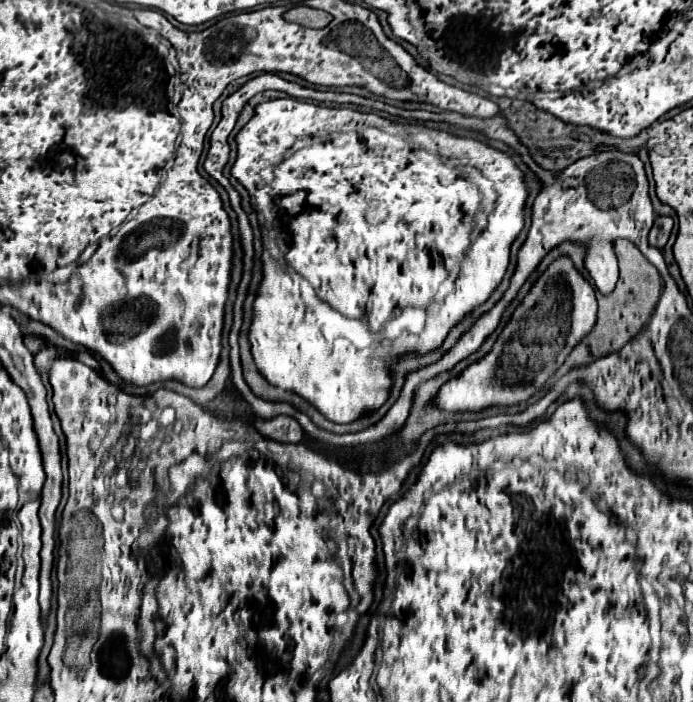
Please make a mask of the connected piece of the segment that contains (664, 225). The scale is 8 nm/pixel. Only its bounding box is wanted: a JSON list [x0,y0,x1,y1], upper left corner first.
[649,217,673,249]

